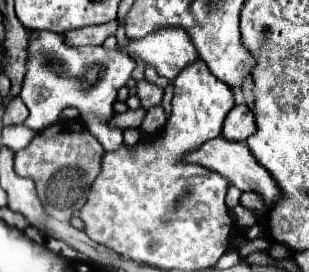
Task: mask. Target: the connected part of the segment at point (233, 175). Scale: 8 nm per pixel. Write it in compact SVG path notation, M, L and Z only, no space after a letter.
M218 136L214 140L204 142L198 150L192 150L192 152L184 154L182 160L188 162L188 164L200 164L200 166L204 166L208 170L214 170L214 172L222 174L230 184L234 184L242 192L248 192L248 190L250 192L258 192L264 198L264 202L266 202L268 208L272 208L272 204L278 200L278 186L276 186L276 182L272 180L272 176L268 174L268 170L262 168L252 158L252 152L248 150L248 146L244 142L230 142L230 140L222 138L222 136Z

